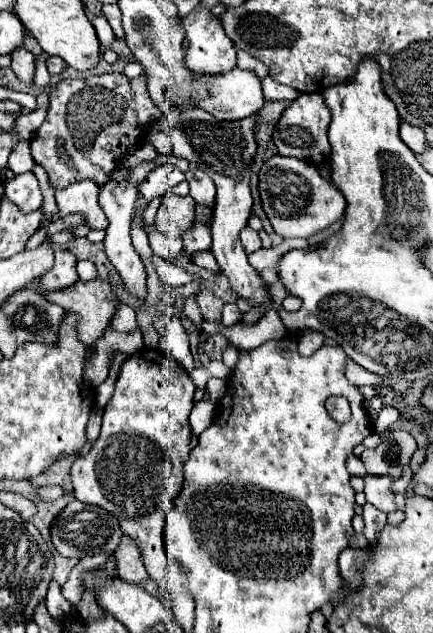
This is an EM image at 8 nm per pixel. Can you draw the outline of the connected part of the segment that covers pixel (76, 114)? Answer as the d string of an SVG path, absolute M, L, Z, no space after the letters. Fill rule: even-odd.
M103 73L87 79L61 79L49 91L49 111L37 135L31 139L31 155L49 173L51 185L55 189L63 189L69 183L83 179L91 179L97 185L103 185L103 181L107 181L107 173L115 169L123 153L139 143L145 137L145 131L159 119L161 113L159 109L155 109L155 101L151 101L151 95L147 93L147 73L141 73L141 77L137 79L127 79L123 73ZM59 141L63 141L63 149L71 161L71 169L59 157Z

